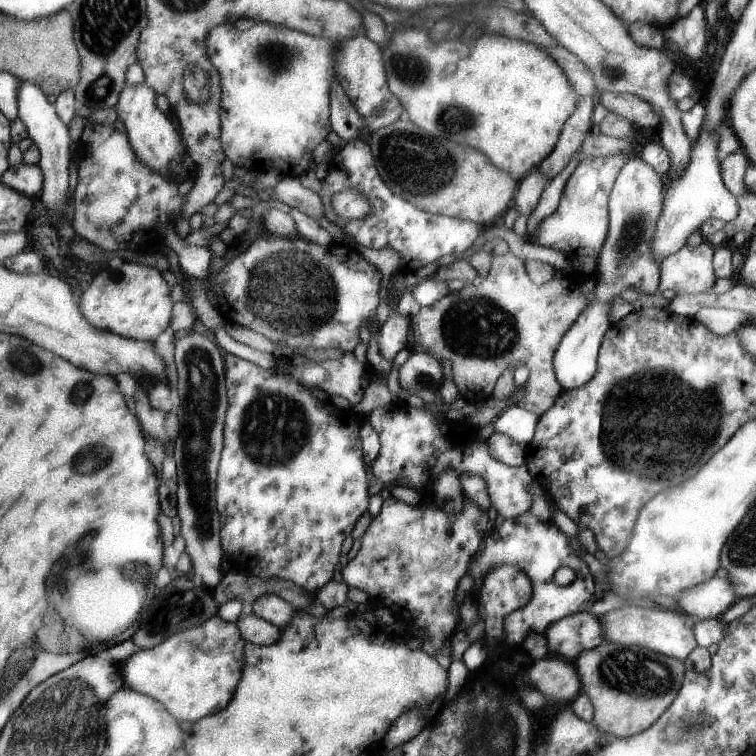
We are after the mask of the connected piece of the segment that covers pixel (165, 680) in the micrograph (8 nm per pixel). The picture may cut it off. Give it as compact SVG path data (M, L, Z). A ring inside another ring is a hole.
M216 614L193 626L170 636L152 650L139 648L122 664L125 683L132 690L151 696L164 703L164 706L182 723L184 720L200 720L208 714L216 714L228 706L234 696L234 690L242 678L245 666L244 648L246 639L237 623L223 620Z

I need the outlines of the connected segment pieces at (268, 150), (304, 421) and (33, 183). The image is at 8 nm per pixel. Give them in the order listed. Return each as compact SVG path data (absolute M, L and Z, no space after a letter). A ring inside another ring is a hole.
M254 23L246 31L237 30L234 25L219 25L208 34L206 44L211 63L216 67L220 75L222 108L219 117L222 119L223 149L226 151L227 158L232 160L235 167L247 168L258 172L258 174L270 170L270 168L278 170L286 177L300 177L308 172L308 164L312 161L316 148L324 141L328 142L328 138L332 138L331 80L335 78L335 54L337 53L336 48L339 49L339 44L336 46L332 39L309 35L286 27L271 25L270 23Z
M231 353L228 354L228 382L227 382L227 401L230 403L227 406L227 414L226 414L226 424L223 428L223 434L226 436L226 444L224 445L222 452L222 460L219 462L219 472L218 472L218 488L215 492L215 497L218 502L219 513L222 518L222 536L220 537L221 545L223 546L223 552L232 558L233 561L233 573L251 573L258 578L261 579L271 579L271 578L279 578L287 581L292 581L294 584L297 584L302 589L305 589L309 594L315 594L320 589L323 588L327 582L330 582L330 578L334 576L334 570L337 569L336 564L341 562L340 556L340 548L342 548L342 542L346 540L346 536L352 532L352 528L354 528L354 524L358 522L358 518L366 512L366 508L368 508L368 472L366 472L366 463L365 463L365 452L363 450L363 440L361 436L358 436L358 430L361 429L360 426L360 418L356 416L355 411L352 408L349 409L341 409L336 407L330 400L320 400L312 395L311 389L305 387L300 381L297 381L295 378L292 378L288 373L282 373L279 369L262 369L258 367L258 365L246 361L245 359L241 359L240 357L236 357Z
M24 162L19 165L10 166L4 172L1 180L4 186L20 191L29 197L38 196L43 182L44 177L40 165L27 165Z

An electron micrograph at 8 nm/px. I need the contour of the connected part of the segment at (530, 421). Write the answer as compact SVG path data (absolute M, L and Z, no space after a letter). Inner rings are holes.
M518 405L508 406L494 421L494 431L507 434L525 449L534 436L538 419L537 414L518 407Z

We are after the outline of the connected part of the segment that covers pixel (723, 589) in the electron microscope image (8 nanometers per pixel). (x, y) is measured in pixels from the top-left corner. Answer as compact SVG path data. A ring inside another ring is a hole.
M712 577L706 582L702 581L699 585L687 588L683 594L678 593L677 608L680 612L692 615L697 620L706 621L708 619L718 619L728 608L735 604L738 597L735 595L735 589L728 578Z

